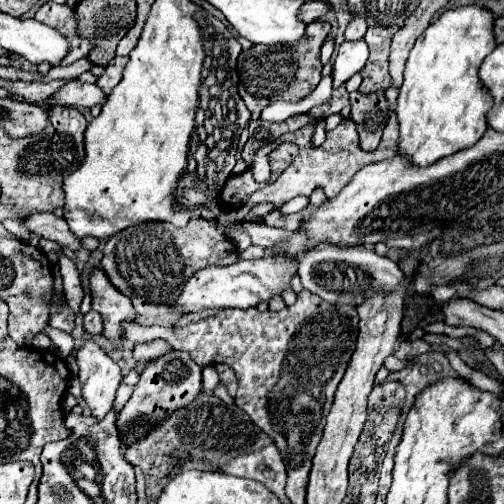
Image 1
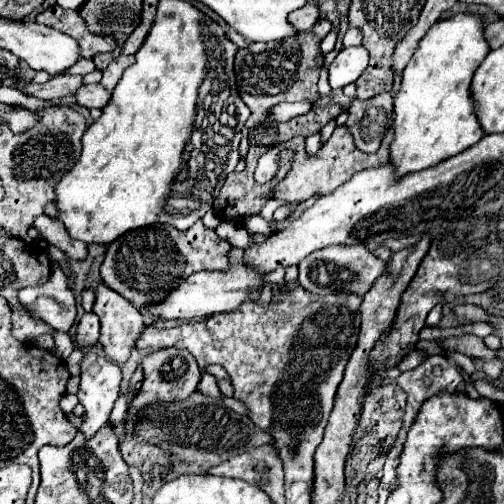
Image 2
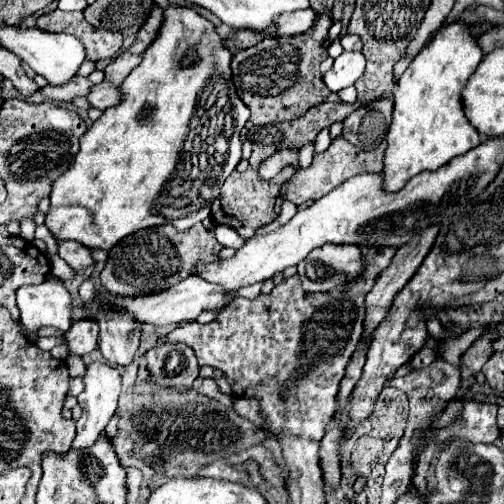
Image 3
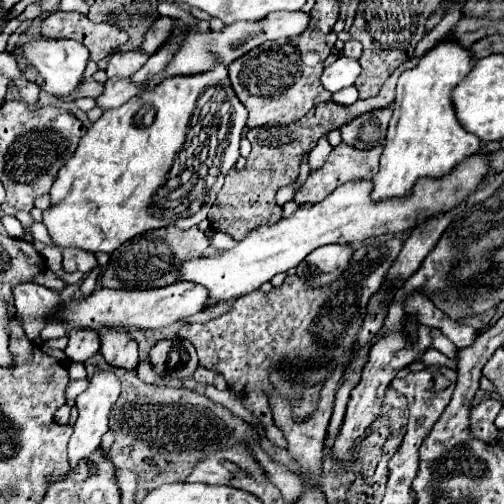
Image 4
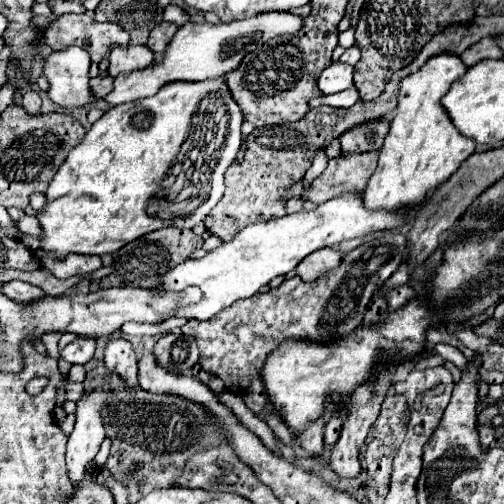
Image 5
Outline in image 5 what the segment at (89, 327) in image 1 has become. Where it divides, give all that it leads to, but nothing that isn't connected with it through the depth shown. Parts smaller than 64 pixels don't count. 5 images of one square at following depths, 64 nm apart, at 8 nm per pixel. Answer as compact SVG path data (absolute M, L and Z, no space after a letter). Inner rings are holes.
M76 336L76 340L72 344L68 344L60 356L64 360L68 360L70 364L86 364L96 350L96 338L84 338L84 336Z

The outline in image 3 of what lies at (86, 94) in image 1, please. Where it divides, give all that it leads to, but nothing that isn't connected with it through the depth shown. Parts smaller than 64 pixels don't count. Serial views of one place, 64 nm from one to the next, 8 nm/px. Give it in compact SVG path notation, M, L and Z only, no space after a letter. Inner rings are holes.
M100 82L100 84L92 86L86 100L88 100L90 108L106 110L106 108L116 106L120 102L120 90L116 86L112 86L110 82Z

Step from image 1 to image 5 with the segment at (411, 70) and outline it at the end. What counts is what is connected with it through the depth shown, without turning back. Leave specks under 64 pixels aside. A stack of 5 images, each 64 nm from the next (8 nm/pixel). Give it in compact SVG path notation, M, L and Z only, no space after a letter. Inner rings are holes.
M438 54L438 56L428 58L426 64L418 72L408 74L400 80L400 96L398 96L396 114L390 122L390 132L380 148L378 168L372 174L368 186L364 188L366 208L370 208L370 210L380 210L380 208L396 210L400 206L416 206L422 200L426 200L442 182L446 182L468 156L474 154L476 140L462 136L458 132L458 128L452 124L446 108L442 108L442 102L440 102L442 96L450 90L452 82L456 82L466 70L468 68L458 54Z

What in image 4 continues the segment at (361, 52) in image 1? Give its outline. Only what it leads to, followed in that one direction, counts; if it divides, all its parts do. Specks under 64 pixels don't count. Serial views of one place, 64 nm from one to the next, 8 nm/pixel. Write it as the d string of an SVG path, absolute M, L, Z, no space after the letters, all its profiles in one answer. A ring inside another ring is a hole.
M338 56L338 60L322 72L322 84L326 90L338 92L346 86L352 86L358 76L360 76L360 62L350 60L348 56Z

